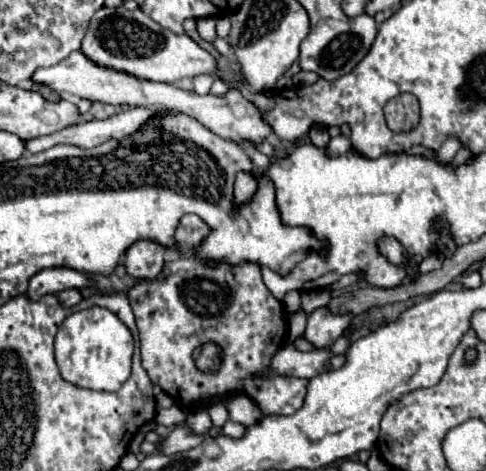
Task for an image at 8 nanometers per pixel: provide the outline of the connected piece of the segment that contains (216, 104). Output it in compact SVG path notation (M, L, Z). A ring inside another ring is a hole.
M72 52L66 60L48 66L38 68L34 76L30 78L34 84L50 86L54 92L68 92L80 98L88 98L92 102L106 102L106 104L128 104L128 106L146 106L146 108L174 108L180 110L192 118L196 118L200 124L204 124L208 130L218 134L220 138L232 140L236 144L260 144L270 134L270 128L262 124L262 114L258 108L248 102L238 90L230 90L226 96L198 96L192 90L184 90L176 84L166 82L150 82L150 80L138 80L134 76L126 76L124 72L110 72L110 68L98 68L94 62L86 60L82 52Z

